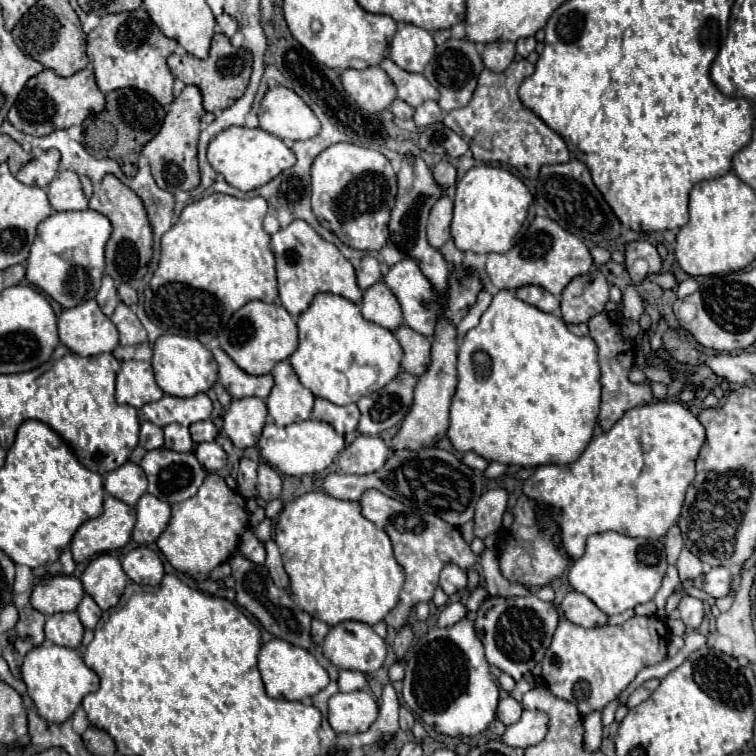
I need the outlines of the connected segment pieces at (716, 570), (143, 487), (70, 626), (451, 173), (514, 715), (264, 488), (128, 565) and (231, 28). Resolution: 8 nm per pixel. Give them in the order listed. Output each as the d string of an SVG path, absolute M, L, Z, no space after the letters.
M713 567L703 575L703 591L715 599L725 597L731 589L731 571L727 567Z
M127 461L105 477L105 491L133 507L147 491L147 477L139 465Z
M55 613L47 617L45 623L45 637L63 647L79 647L83 639L83 625L77 617L77 613Z
M439 161L435 167L433 167L433 177L435 181L447 189L447 187L453 187L455 185L455 179L457 179L457 171L455 167L449 163L449 161Z
M511 695L499 701L497 719L499 719L499 721L503 721L505 725L513 725L513 723L517 723L517 721L519 721L519 717L521 717L521 713L523 713L521 703L519 703L519 701L515 701Z
M261 463L257 469L257 493L259 497L263 497L265 501L273 501L281 495L281 475L277 473L277 469L273 469L267 463Z
M137 547L123 557L123 571L127 577L139 585L157 585L165 571L161 557L149 547Z
M223 13L223 15L217 17L217 25L221 27L221 31L223 31L227 37L233 37L233 33L237 31L237 21L235 21L231 15L227 15L227 13Z

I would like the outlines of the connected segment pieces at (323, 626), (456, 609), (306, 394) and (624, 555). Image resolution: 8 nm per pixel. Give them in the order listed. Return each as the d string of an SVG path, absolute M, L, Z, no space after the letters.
M313 619L311 633L313 633L313 643L315 643L315 645L321 645L321 643L323 643L327 631L329 631L329 625L327 625L327 623L323 623L323 621L319 621L319 619Z
M459 601L447 603L447 607L445 607L445 609L441 611L441 615L439 615L437 625L439 625L439 627L449 627L451 623L461 621L465 615L467 615L467 609L465 609L463 603L459 603Z
M289 361L277 363L271 375L275 379L275 385L271 389L271 395L267 397L267 409L275 425L285 427L289 423L309 419L315 397L299 383Z
M599 533L599 535L591 535L587 539L587 549L585 555L579 557L577 561L573 561L571 569L569 569L569 583L575 591L587 595L603 613L607 615L617 615L623 613L625 609L633 609L639 603L647 603L655 597L657 589L661 587L663 575L667 569L667 561L665 561L665 547L659 539L633 539L621 533Z

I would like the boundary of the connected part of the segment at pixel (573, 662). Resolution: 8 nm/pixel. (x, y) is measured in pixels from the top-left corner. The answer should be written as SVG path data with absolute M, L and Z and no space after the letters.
M635 615L623 625L603 625L593 629L561 619L553 643L541 661L541 677L553 695L575 703L585 717L613 701L643 667L663 661L667 655L667 637L669 631L665 623L653 615Z

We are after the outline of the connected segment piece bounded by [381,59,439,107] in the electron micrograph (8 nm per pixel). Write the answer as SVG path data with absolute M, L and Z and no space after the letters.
M383 59L381 69L385 69L385 73L387 73L387 75L391 77L391 81L395 83L397 97L403 99L405 103L409 103L411 107L419 107L421 103L425 103L425 101L429 101L429 99L437 101L439 93L437 93L437 89L427 81L425 75L403 71L403 69L397 67L391 59Z

